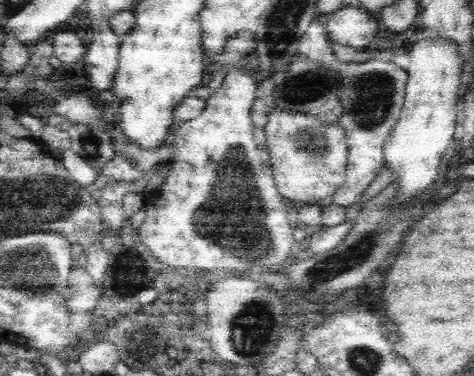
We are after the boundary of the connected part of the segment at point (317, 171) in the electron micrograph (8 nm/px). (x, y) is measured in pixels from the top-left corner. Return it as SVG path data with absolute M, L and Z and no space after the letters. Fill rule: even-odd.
M276 107L268 113L268 123L263 127L266 135L266 150L264 151L267 162L270 164L273 176L280 192L286 201L304 203L316 201L332 195L345 179L348 148L344 130L338 124L322 123L312 116L302 112L284 111Z

